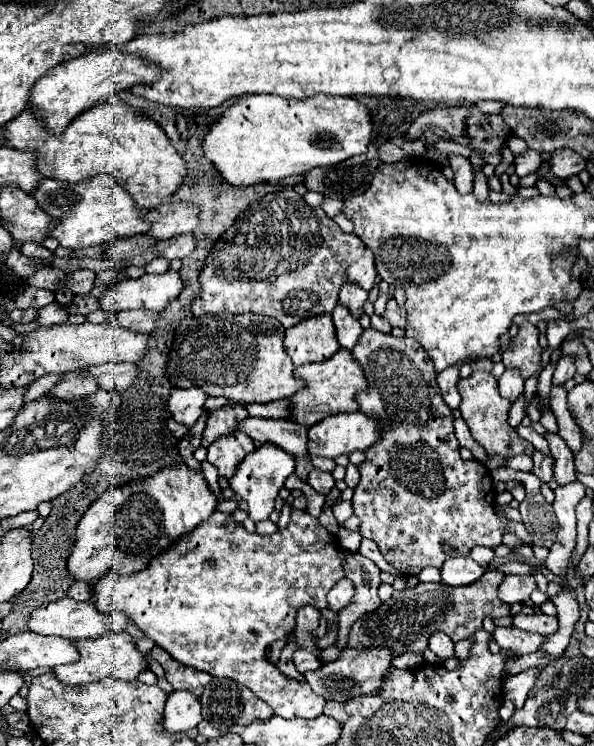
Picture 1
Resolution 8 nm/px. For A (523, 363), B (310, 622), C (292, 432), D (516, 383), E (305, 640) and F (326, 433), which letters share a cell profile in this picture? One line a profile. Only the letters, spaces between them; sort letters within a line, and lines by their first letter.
A
B E
C
D
F

